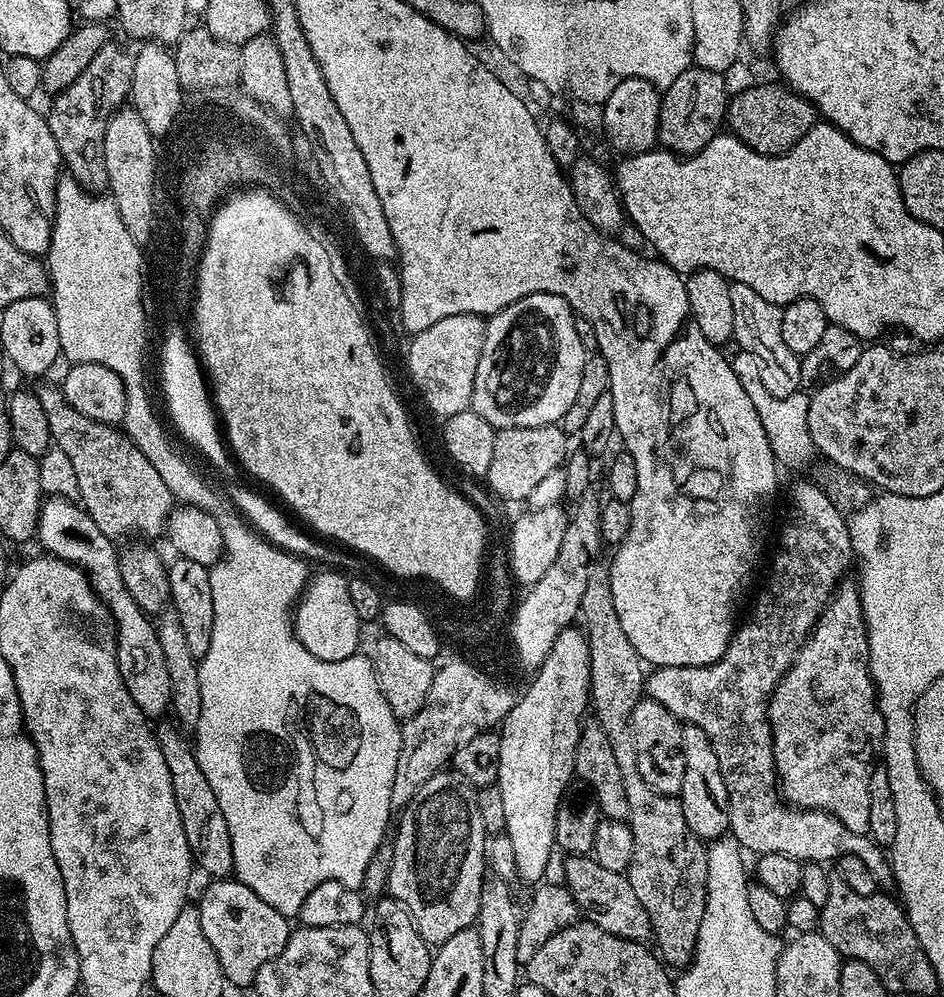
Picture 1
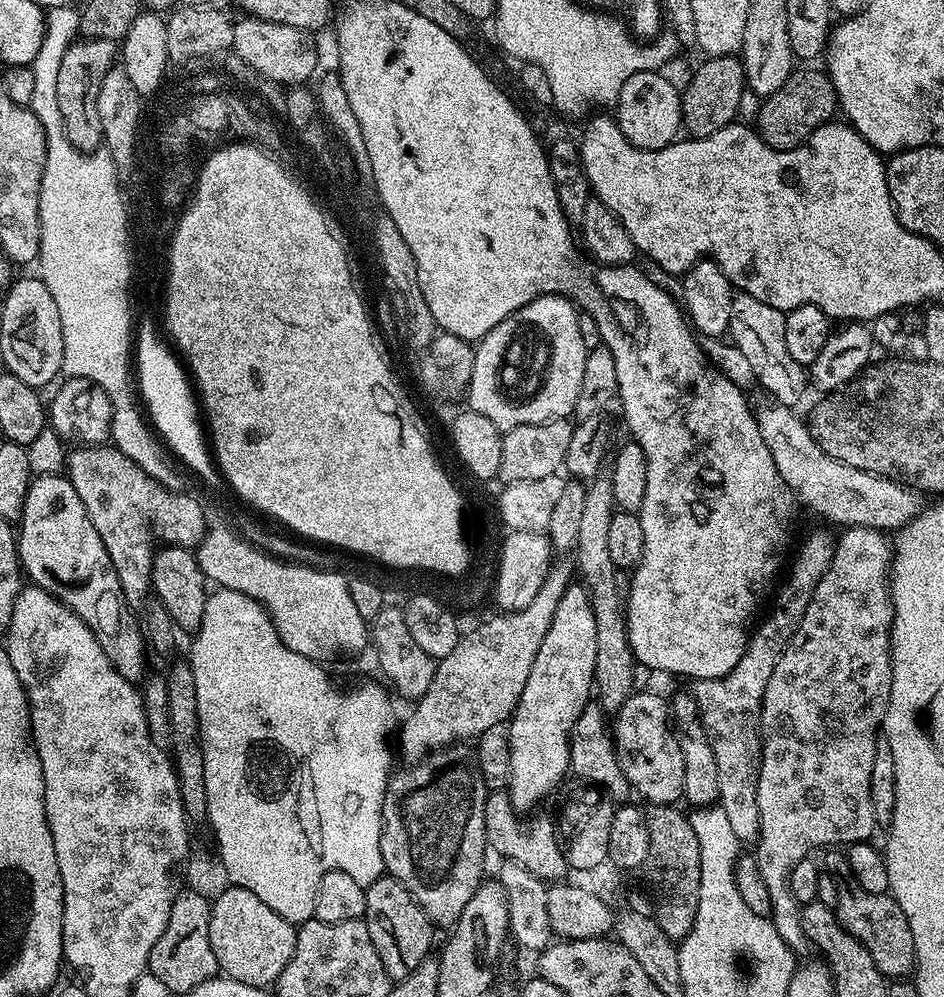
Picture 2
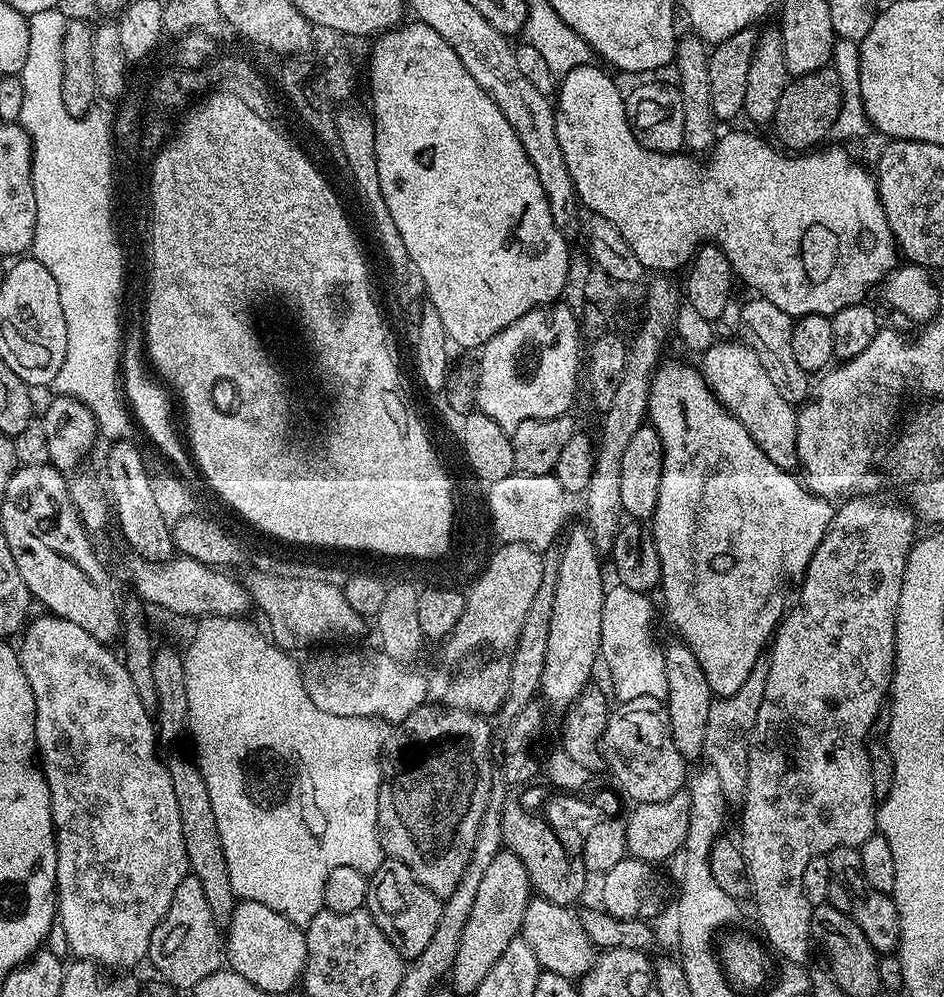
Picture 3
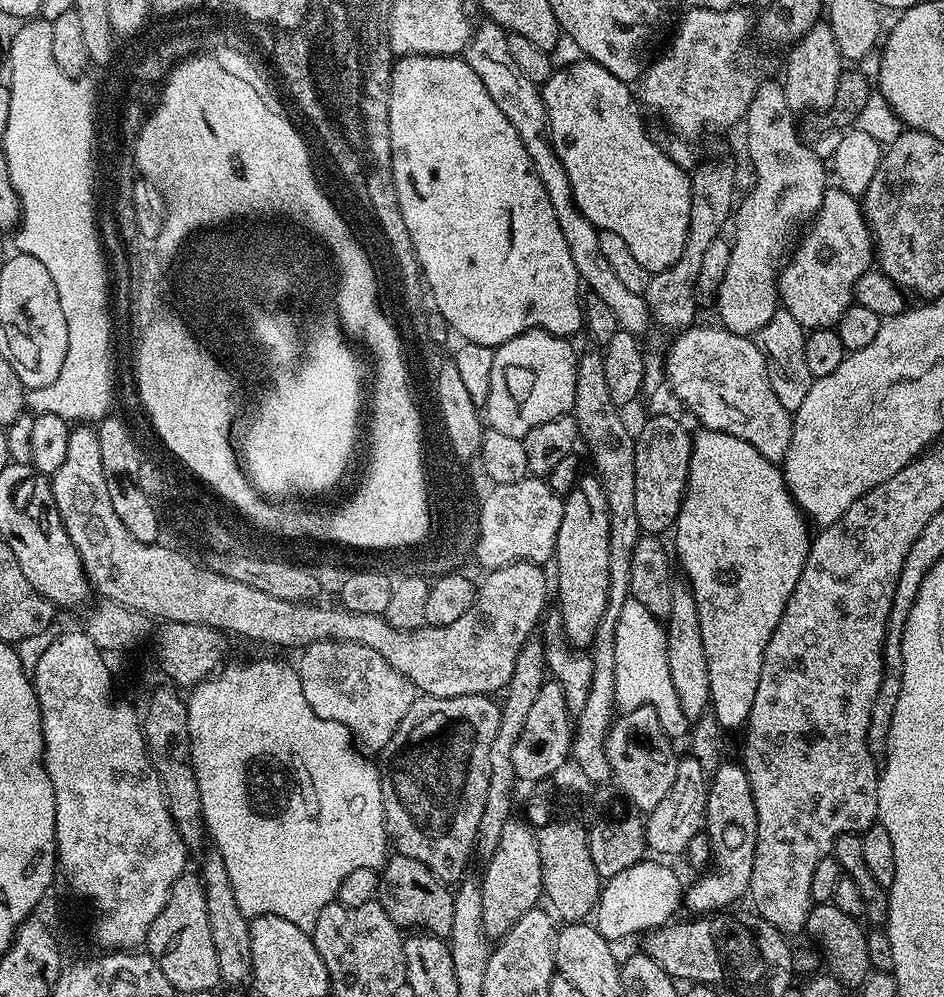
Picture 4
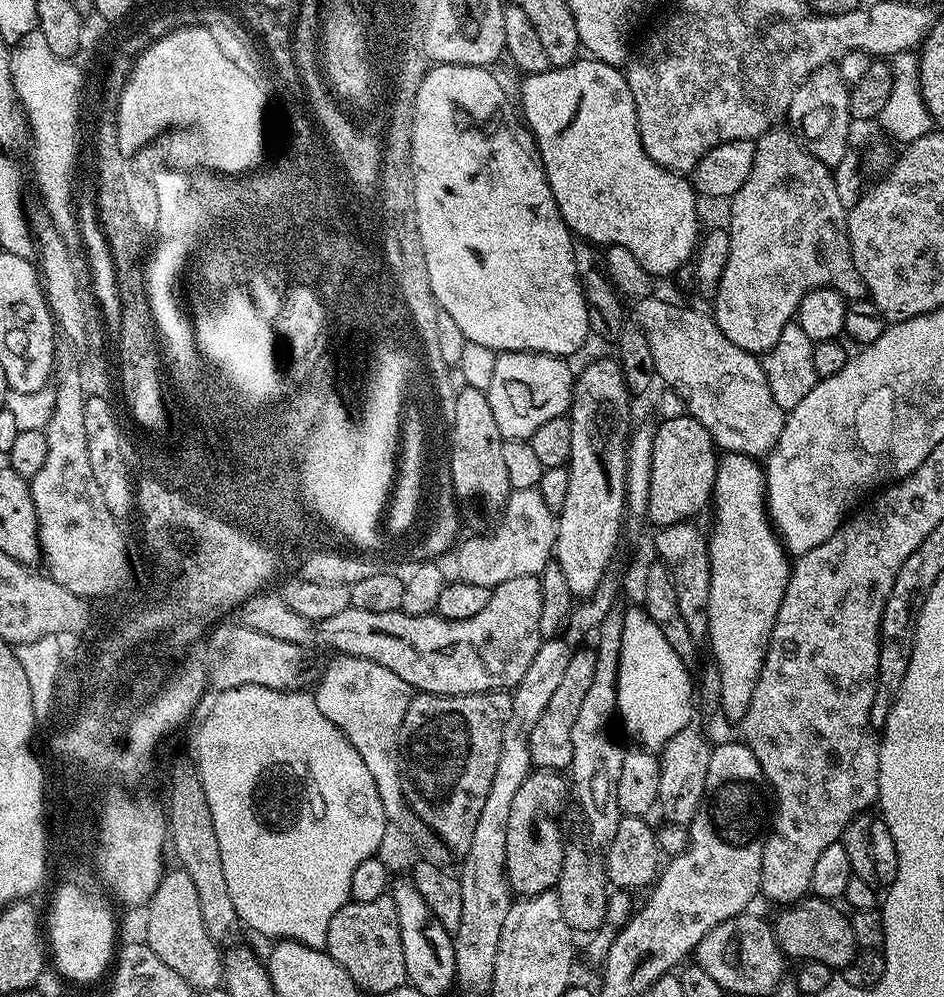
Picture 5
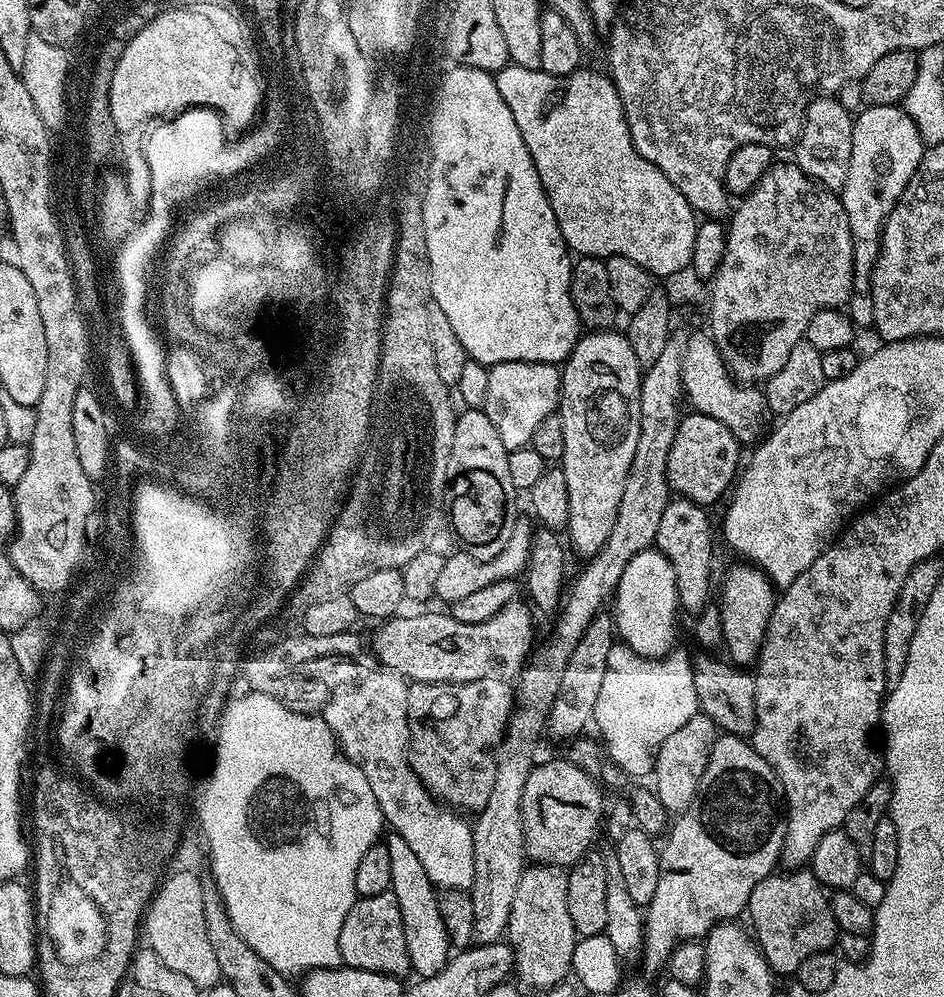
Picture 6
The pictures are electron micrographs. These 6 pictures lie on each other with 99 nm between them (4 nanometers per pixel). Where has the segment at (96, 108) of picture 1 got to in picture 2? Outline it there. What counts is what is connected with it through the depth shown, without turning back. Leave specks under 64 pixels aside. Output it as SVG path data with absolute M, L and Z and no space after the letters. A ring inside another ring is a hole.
M81 39L69 43L62 53L62 66L58 70L58 110L62 112L66 138L78 150L94 152L101 147L102 133L98 122L98 86L102 78L118 60L118 48L110 40Z

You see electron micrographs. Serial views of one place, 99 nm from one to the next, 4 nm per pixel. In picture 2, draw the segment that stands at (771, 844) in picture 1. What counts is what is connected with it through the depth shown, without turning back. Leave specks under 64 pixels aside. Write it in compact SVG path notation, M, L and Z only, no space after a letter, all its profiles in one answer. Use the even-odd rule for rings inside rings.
M810 533L801 542L792 565L791 560L787 565L786 575L783 577L784 585L775 589L776 597L774 592L768 617L764 621L761 619L753 627L742 658L738 658L738 666L734 666L734 670L730 670L730 674L722 678L695 681L690 688L692 697L700 708L700 721L704 724L704 732L714 750L714 762L718 762L718 806L726 810L726 819L741 842L755 841L760 835L756 783L760 773L760 707L766 694L766 682L770 682L770 674L774 674L774 666L784 645L790 642L792 632L798 626L814 594L814 586L818 586L822 574L826 574L830 566L833 547L833 533Z

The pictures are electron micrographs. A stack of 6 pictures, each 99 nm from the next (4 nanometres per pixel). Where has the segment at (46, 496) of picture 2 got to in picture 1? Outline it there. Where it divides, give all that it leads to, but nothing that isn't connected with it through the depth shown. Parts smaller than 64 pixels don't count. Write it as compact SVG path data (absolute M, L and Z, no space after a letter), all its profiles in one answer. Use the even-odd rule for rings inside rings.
M49 496L40 505L40 521L35 539L40 540L44 547L41 549L47 555L75 564L87 573L97 596L113 616L118 674L122 674L122 682L126 690L130 690L130 698L134 698L138 710L142 710L144 716L163 717L172 707L170 673L166 670L155 623L144 615L138 602L130 598L130 590L126 590L126 582L122 582L120 557L117 545L112 545L115 544L113 537L102 534L102 530L94 526L94 518L90 518L90 514L76 500Z

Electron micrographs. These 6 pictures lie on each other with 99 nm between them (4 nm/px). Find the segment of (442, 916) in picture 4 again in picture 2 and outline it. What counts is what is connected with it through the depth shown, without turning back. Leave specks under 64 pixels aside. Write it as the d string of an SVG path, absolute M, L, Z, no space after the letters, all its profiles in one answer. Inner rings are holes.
M385 874L367 885L363 919L370 930L374 950L378 950L378 958L382 958L382 966L386 966L393 981L409 976L433 951L434 925L401 880Z

